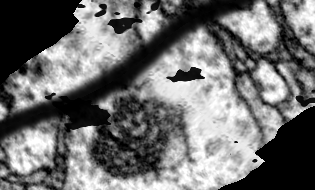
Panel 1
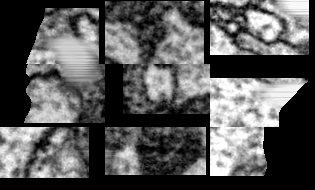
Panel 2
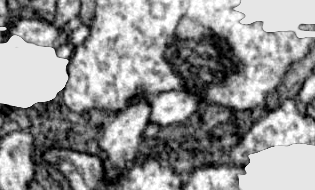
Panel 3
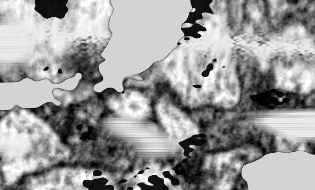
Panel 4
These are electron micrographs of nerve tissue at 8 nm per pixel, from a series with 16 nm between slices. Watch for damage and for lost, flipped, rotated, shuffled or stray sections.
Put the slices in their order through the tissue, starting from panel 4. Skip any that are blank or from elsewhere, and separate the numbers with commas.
4, 3, 2, 1

